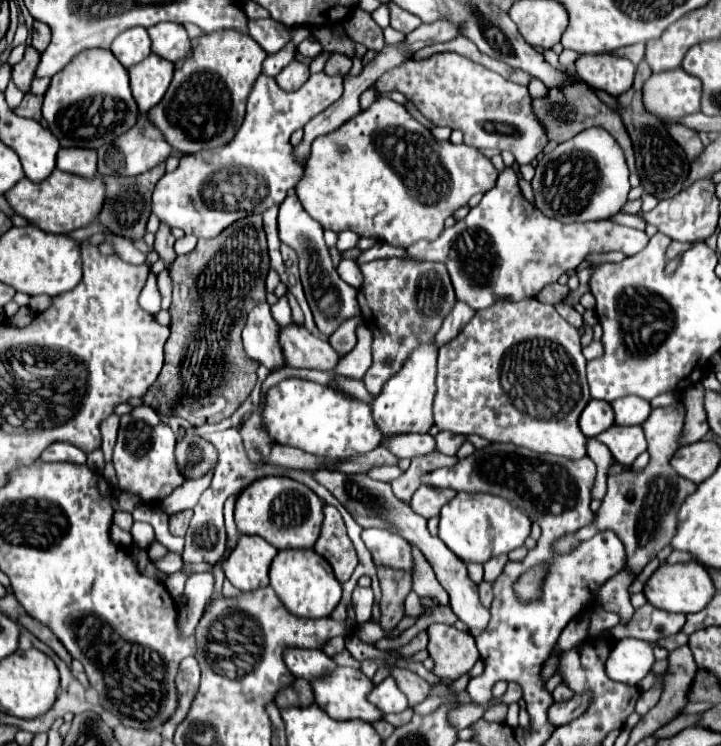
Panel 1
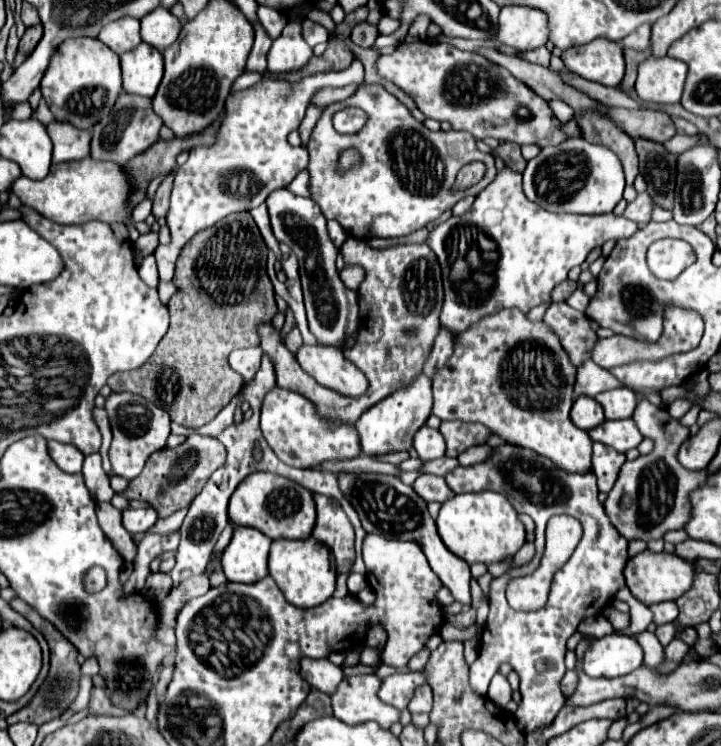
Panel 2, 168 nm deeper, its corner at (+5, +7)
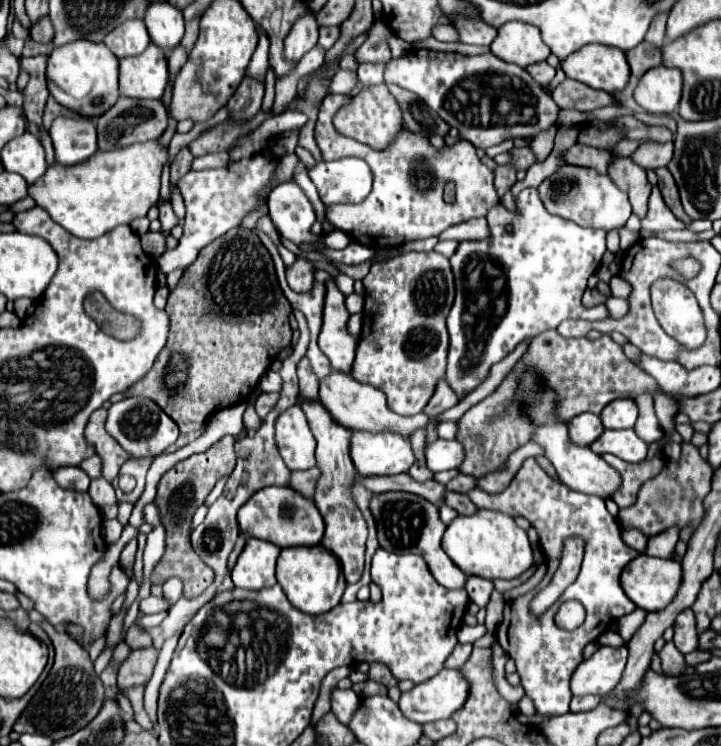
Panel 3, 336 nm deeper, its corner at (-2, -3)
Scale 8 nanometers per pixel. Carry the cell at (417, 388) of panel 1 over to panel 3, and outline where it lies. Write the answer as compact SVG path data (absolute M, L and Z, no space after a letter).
M355 432L351 438L351 458L363 476L401 474L415 464L411 438L395 432Z

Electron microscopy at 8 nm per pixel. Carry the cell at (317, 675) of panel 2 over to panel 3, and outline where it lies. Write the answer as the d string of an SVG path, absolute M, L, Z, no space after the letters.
M341 688L331 690L331 710L339 718L339 722L343 722L343 724L349 724L359 702L361 700L353 690L341 690Z

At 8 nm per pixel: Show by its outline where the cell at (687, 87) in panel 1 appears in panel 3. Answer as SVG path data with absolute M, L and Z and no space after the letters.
M655 66L643 74L635 88L635 102L651 114L671 114L679 108L683 74L679 68Z

